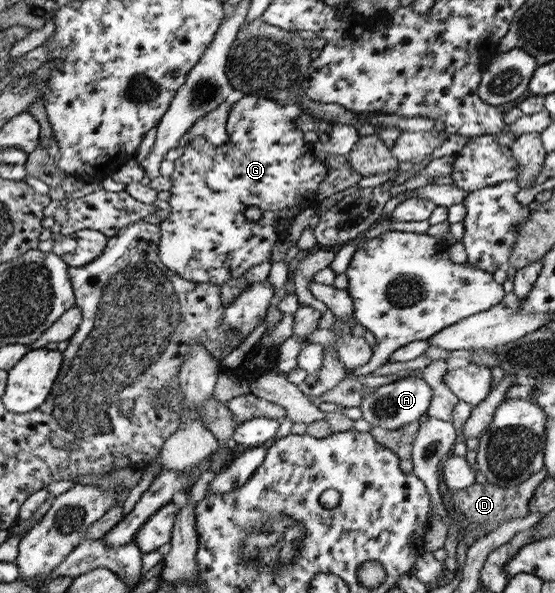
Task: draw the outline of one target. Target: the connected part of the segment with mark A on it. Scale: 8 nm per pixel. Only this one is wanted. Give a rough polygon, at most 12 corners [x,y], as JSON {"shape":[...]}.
{"shape":[[407,376],[369,388],[362,418],[392,430],[428,413],[431,386]]}

